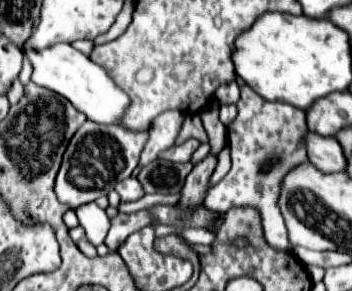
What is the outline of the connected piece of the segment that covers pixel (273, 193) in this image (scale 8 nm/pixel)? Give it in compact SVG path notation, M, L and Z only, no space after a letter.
M248 85L242 87L242 97L238 101L238 117L228 127L228 141L232 147L232 169L226 177L214 185L204 201L204 209L210 211L228 211L230 207L256 207L262 215L262 227L266 241L282 251L288 251L288 235L282 213L276 205L276 197L280 195L280 183L284 175L300 165L306 159L304 137L308 133L306 113L288 103L266 101Z

